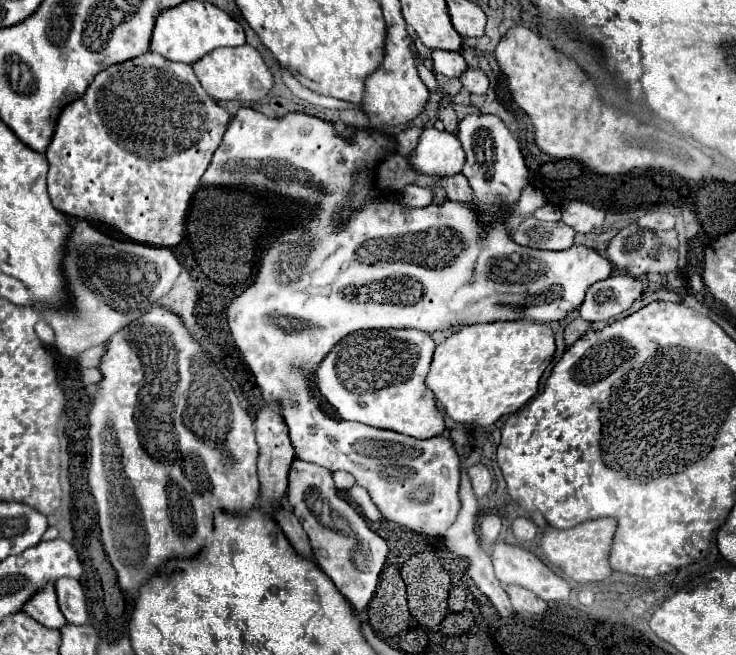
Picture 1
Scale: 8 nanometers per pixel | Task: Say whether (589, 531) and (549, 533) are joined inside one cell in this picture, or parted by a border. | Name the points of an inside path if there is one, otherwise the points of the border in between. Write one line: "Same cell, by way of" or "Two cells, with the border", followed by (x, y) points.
Same cell, by way of (569, 541)

